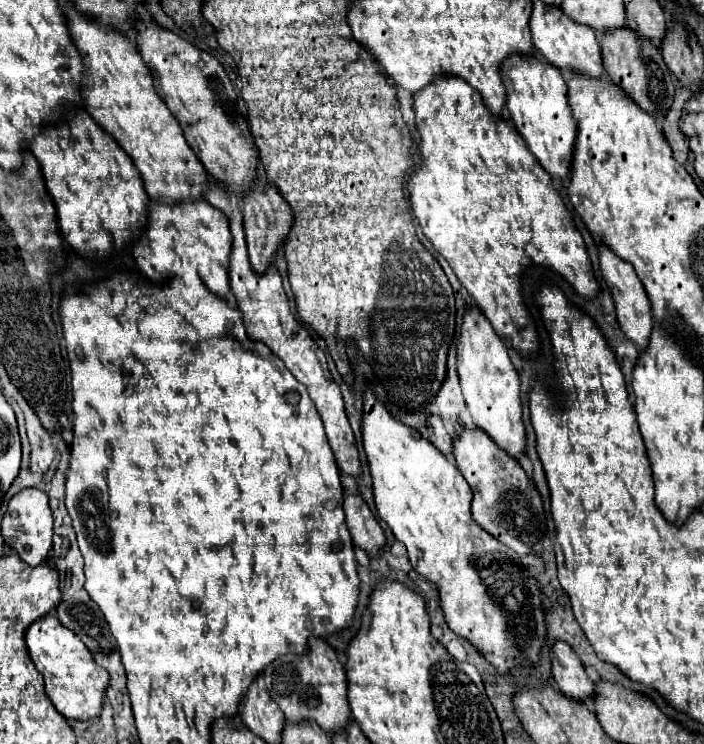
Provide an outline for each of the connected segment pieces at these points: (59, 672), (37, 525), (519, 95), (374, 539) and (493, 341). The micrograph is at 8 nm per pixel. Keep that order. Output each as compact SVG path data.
M42 617L26 631L26 645L36 669L44 675L46 693L54 707L66 717L88 721L102 711L102 699L108 689L108 671L96 665L88 647L70 629L62 627L56 617Z
M26 487L22 491L18 491L10 503L8 503L8 511L2 519L2 535L4 541L8 545L12 545L20 559L26 561L28 565L40 565L42 561L48 559L50 549L52 549L52 511L48 505L48 495L40 489L32 489Z
M510 57L508 61L504 61L502 69L502 79L508 91L506 111L510 113L512 125L524 137L528 149L552 177L568 179L578 125L568 105L568 87L562 73L546 61L540 63L538 57Z
M346 493L344 513L346 513L346 525L352 533L354 545L366 551L368 557L372 559L378 557L382 547L386 545L386 535L378 525L376 517L372 515L372 511L368 509L368 505L362 501L362 497Z
M468 309L462 323L460 343L458 343L458 375L466 407L472 415L476 427L502 445L502 449L514 459L526 453L526 429L522 421L522 399L520 399L520 377L510 361L508 347L488 323L488 319L478 309Z

